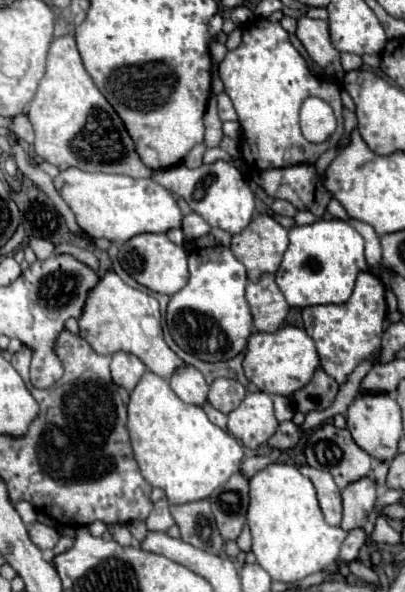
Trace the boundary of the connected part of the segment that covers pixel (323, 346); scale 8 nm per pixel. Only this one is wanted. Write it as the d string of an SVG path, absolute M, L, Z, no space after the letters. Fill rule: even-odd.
M363 272L357 278L355 290L345 304L327 304L327 306L309 306L303 310L303 324L307 334L313 338L321 368L335 378L335 382L345 384L351 372L369 358L379 358L381 352L381 334L383 320L387 316L385 306L385 286L371 272Z

